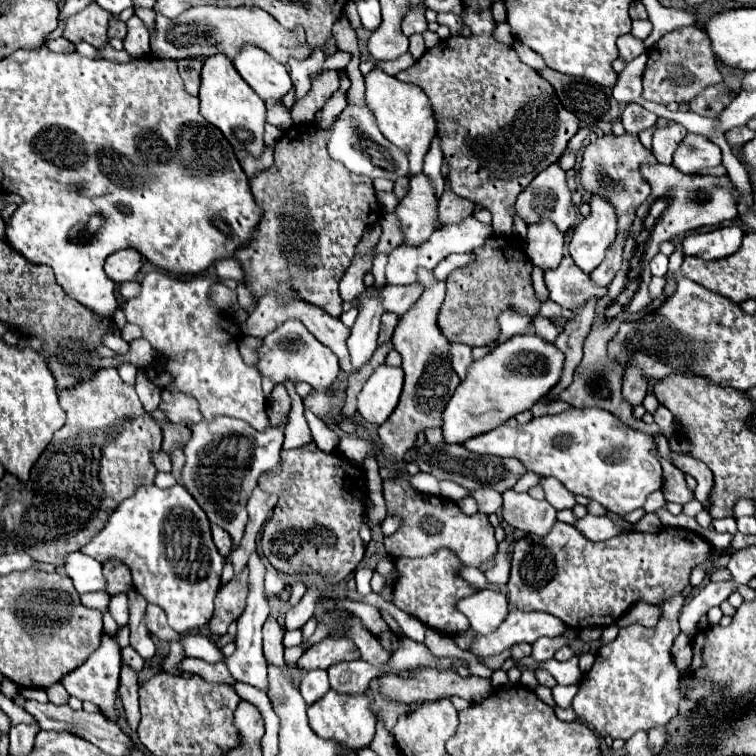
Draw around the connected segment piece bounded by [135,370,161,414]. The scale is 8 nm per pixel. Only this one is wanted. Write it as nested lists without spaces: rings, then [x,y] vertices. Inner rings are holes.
[[[143,370],[137,372],[137,386],[135,386],[135,390],[137,390],[137,396],[139,396],[143,408],[151,414],[151,412],[155,412],[155,410],[159,408],[161,388],[155,386],[151,380],[147,380],[141,372],[143,372]]]

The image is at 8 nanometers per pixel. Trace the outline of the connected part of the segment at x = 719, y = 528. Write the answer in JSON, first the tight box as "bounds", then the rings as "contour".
{"bounds":[709,518,737,534],"contour":[[[723,518],[723,520],[713,520],[709,530],[713,532],[731,532],[735,534],[737,532],[737,524],[735,524],[735,518]]]}

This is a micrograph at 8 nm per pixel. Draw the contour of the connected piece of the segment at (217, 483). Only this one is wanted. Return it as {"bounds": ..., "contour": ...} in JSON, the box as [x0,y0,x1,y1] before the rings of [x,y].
{"bounds":[183,416,285,542],"contour":[[[219,416],[211,422],[203,420],[193,426],[193,436],[185,446],[187,464],[183,470],[183,482],[187,492],[197,500],[197,504],[205,510],[207,518],[225,528],[235,542],[241,540],[247,510],[245,504],[257,486],[257,478],[261,472],[271,470],[279,462],[281,446],[283,446],[285,422],[269,428],[267,432],[257,432],[247,422]]]}

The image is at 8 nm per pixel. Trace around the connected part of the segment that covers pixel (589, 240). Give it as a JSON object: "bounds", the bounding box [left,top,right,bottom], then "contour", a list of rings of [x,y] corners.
{"bounds":[569,196,617,274],"contour":[[[591,196],[591,214],[575,228],[569,244],[569,252],[575,264],[589,274],[605,260],[607,248],[615,242],[617,232],[617,212],[609,200],[603,196]]]}

